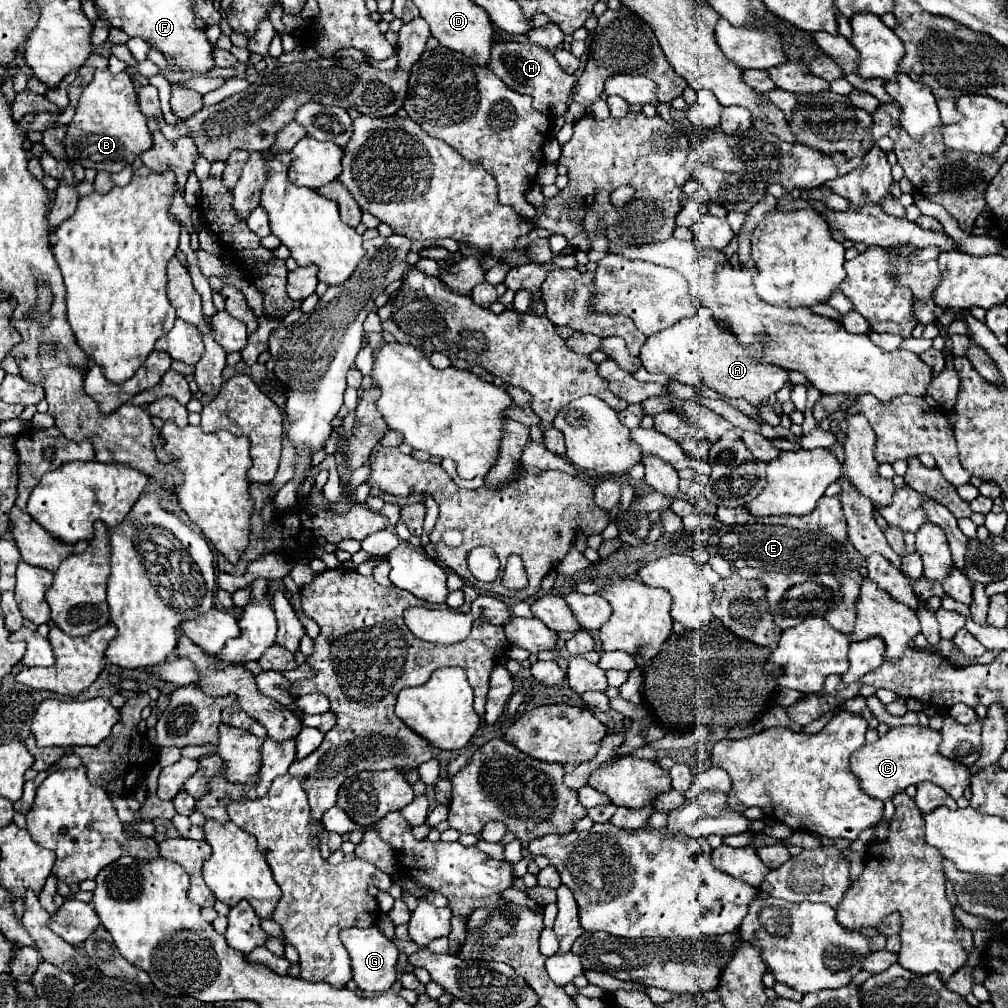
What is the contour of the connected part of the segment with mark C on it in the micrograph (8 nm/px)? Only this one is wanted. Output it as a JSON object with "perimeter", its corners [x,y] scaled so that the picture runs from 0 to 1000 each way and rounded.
{"perimeter":[[[915,719],[887,721],[869,737],[857,739],[855,745],[845,749],[843,763],[847,769],[851,769],[857,786],[873,795],[885,793],[901,779],[911,779],[915,775],[923,775],[935,781],[944,793],[952,793],[956,785],[962,781],[962,763],[940,751],[935,751],[931,747],[933,735],[935,729],[923,721],[915,721]]]}

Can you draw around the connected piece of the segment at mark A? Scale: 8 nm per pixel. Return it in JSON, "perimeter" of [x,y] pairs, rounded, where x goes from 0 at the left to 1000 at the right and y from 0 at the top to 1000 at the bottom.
{"perimeter":[[[694,305],[687,316],[677,316],[645,334],[635,348],[635,358],[645,370],[659,370],[679,382],[700,382],[718,394],[736,394],[746,402],[786,382],[782,368],[756,358],[756,344],[736,344],[734,338],[708,316],[706,309]]]}

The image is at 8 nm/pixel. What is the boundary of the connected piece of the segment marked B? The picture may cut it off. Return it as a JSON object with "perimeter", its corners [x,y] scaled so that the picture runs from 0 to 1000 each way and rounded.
{"perimeter":[[[107,68],[93,72],[91,82],[85,84],[79,94],[75,114],[63,136],[63,146],[69,160],[107,172],[121,170],[125,164],[131,164],[139,152],[151,146],[147,118],[139,112],[135,88],[125,70],[115,74]]]}

